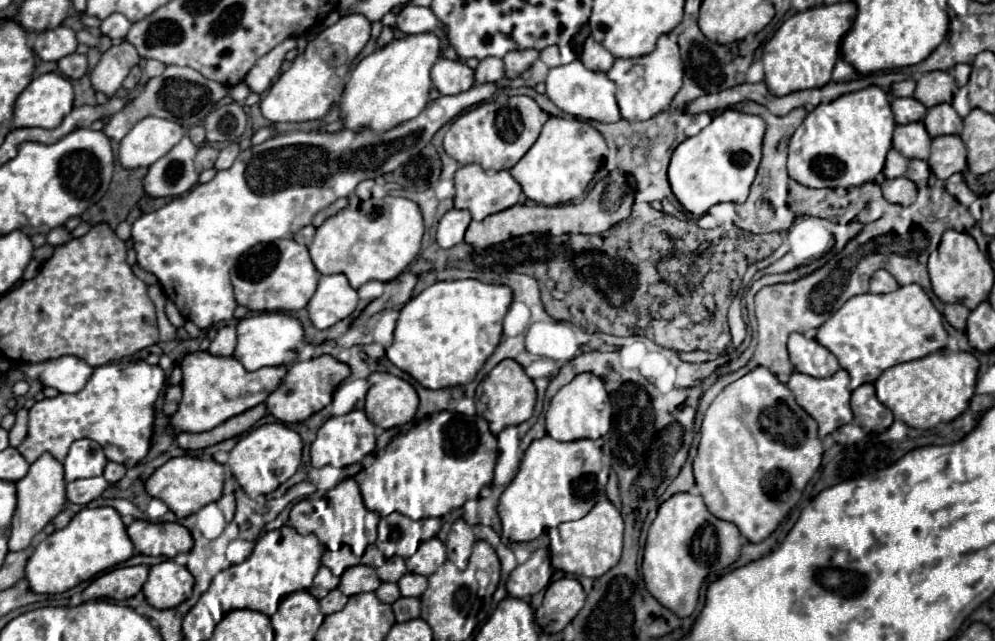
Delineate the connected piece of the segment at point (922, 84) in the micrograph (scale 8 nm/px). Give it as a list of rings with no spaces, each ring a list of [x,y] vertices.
[[[929,71],[917,81],[915,99],[921,101],[925,107],[933,107],[939,103],[951,103],[955,93],[955,79],[947,71]]]

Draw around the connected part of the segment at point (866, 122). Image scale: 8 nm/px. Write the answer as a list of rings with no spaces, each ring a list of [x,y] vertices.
[[[865,87],[839,99],[817,105],[789,141],[787,173],[805,187],[857,187],[873,181],[891,149],[895,119],[889,95],[881,87]]]

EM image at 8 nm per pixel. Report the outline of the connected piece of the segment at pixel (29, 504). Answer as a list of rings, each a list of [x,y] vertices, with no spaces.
[[[43,453],[29,469],[29,473],[17,483],[17,509],[11,523],[9,551],[25,551],[31,547],[33,537],[45,529],[45,525],[57,517],[65,503],[65,479],[63,465],[49,453]]]

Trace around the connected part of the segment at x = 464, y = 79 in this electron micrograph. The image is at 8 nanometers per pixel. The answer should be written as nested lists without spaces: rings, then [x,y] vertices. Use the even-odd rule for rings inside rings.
[[[439,59],[431,69],[431,81],[441,95],[457,95],[473,87],[473,69],[463,61]]]

